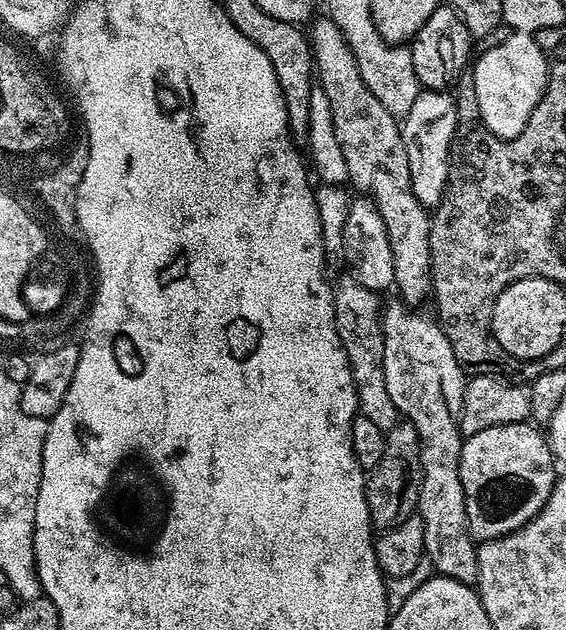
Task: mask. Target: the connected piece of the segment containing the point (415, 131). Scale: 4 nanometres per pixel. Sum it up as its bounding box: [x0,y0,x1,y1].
[401,88,459,207]

